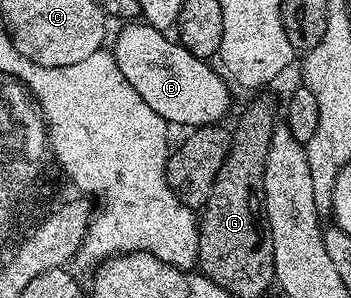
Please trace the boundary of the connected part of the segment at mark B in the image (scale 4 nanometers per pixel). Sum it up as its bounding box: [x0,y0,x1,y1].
[114,21,232,129]

